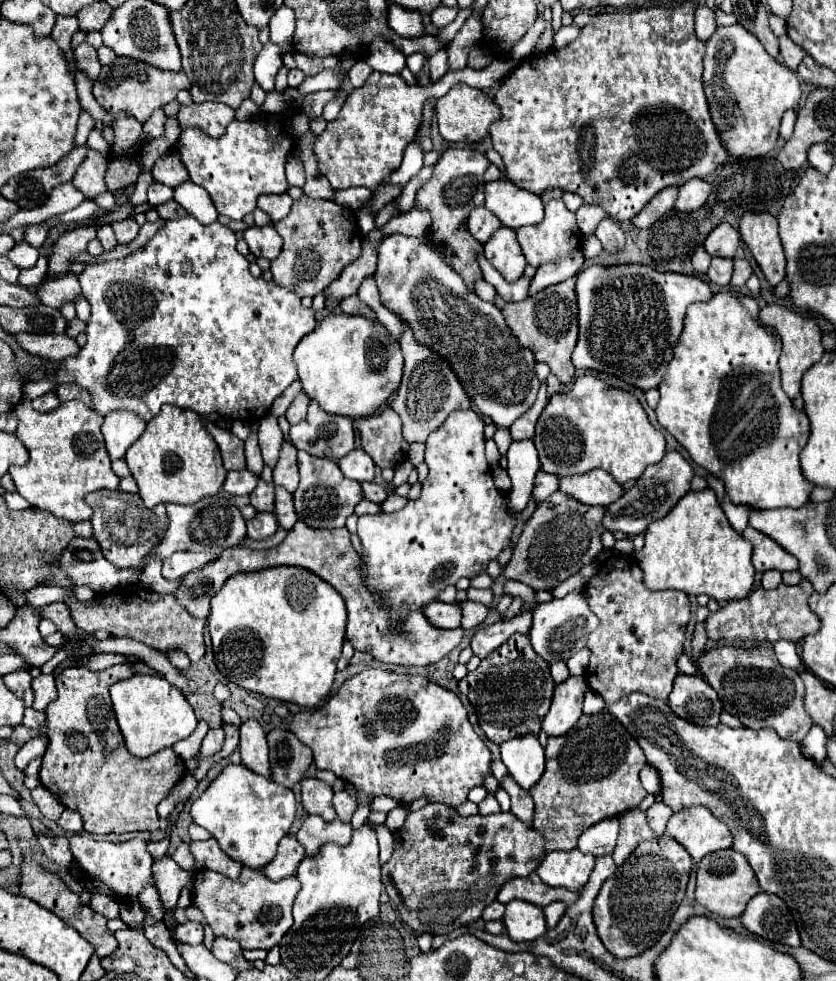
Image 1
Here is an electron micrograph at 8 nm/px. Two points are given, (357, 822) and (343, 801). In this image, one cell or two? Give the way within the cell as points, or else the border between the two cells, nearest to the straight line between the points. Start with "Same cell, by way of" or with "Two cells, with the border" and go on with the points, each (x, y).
Two cells, with the border (350, 823), (351, 818), (354, 816), (355, 810), (357, 809), (357, 804), (360, 797)

